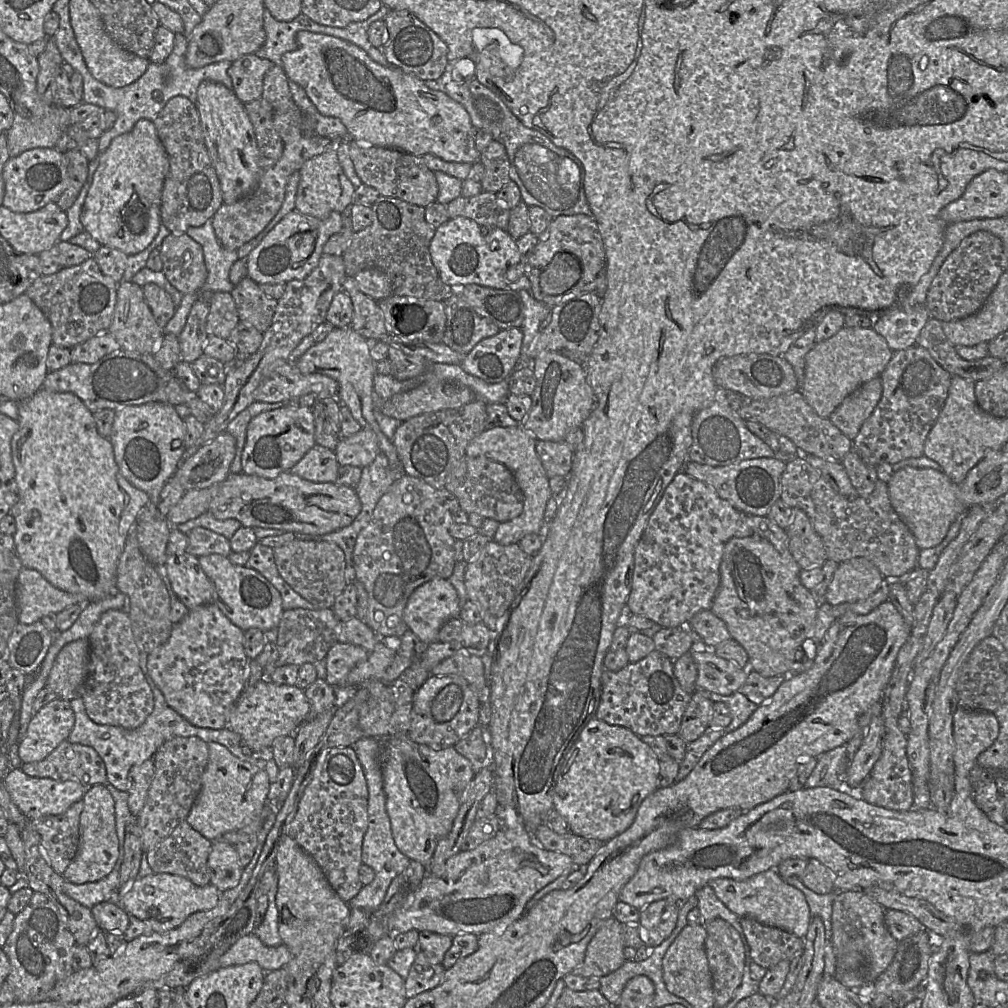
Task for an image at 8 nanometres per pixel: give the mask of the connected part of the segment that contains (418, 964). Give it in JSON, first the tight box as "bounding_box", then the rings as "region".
{"bounding_box":[404,948,445,999],"region":[[[418,948],[409,974],[404,979],[407,999],[439,985],[444,971],[445,968],[441,964],[431,963],[428,957]]]}

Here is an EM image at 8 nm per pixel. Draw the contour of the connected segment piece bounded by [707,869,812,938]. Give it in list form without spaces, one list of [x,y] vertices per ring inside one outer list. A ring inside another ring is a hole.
[[[775,869],[759,872],[744,880],[720,877],[710,886],[718,899],[739,917],[751,917],[757,921],[780,928],[804,938],[812,919],[809,906],[802,892],[789,885]]]

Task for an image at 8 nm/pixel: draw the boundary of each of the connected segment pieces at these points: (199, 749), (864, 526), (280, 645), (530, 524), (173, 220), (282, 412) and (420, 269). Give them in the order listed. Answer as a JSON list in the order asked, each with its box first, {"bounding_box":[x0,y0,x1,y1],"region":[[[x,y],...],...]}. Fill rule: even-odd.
[{"bounding_box":[137,737,209,853],"region":[[[175,737],[164,742],[152,757],[154,775],[142,811],[137,816],[142,851],[147,853],[165,839],[186,818],[196,801],[201,787],[202,776],[208,763],[209,748],[202,739]]]},{"bounding_box":[781,456,920,581],"region":[[[798,456],[786,462],[781,476],[781,499],[793,509],[803,510],[809,517],[815,531],[821,536],[828,559],[839,564],[852,558],[862,557],[872,562],[885,579],[899,581],[901,576],[918,567],[920,549],[906,524],[893,509],[888,491],[888,483],[877,480],[873,492],[867,497],[849,499],[839,494],[825,480],[821,472],[814,468],[806,456]]]},{"bounding_box":[276,608,340,667],"region":[[[331,608],[328,609],[290,609],[284,610],[278,629],[276,646],[278,659],[276,667],[293,664],[301,666],[305,663],[314,664],[325,659],[329,649],[338,642],[340,621]]]},{"bounding_box":[466,426,552,545],"region":[[[522,426],[493,427],[486,429],[475,437],[466,448],[466,455],[471,457],[485,456],[504,464],[514,475],[523,495],[522,513],[506,522],[500,522],[493,540],[502,545],[519,543],[527,534],[542,534],[545,530],[544,512],[552,496],[549,478],[536,451],[536,439]]]},{"bounding_box":[152,96,223,235],"region":[[[175,96],[152,122],[169,160],[161,195],[161,224],[171,233],[182,235],[188,228],[202,226],[223,204],[219,179],[207,152],[199,113],[193,102],[184,96]]]},{"bounding_box":[241,406,315,479],"region":[[[284,406],[262,412],[247,426],[246,442],[241,456],[242,471],[248,475],[273,479],[290,471],[314,445],[315,421],[310,407]]]},{"bounding_box":[342,195,459,302],"region":[[[380,195],[371,211],[371,224],[354,233],[342,255],[347,276],[355,277],[367,268],[379,269],[389,276],[392,293],[397,296],[443,302],[459,292],[441,280],[432,262],[429,247],[436,228],[426,221],[424,207]]]}]

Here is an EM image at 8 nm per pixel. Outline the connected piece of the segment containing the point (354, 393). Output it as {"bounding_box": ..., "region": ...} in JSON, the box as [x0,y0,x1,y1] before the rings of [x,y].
{"bounding_box":[295,327,402,470],"region":[[[351,327],[334,328],[322,342],[309,348],[295,362],[295,366],[302,374],[319,373],[336,380],[339,384],[338,401],[348,407],[363,429],[375,432],[380,451],[388,458],[389,466],[393,470],[402,470],[402,462],[393,441],[382,432],[374,416],[374,376],[377,371],[370,348],[370,341]]]}

